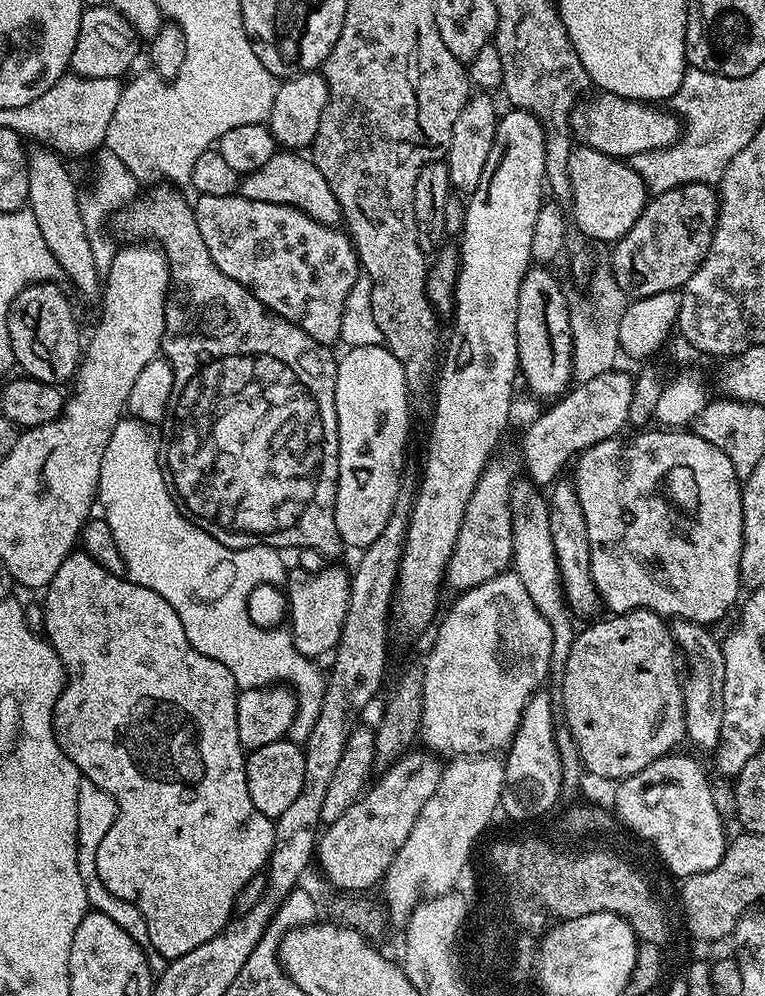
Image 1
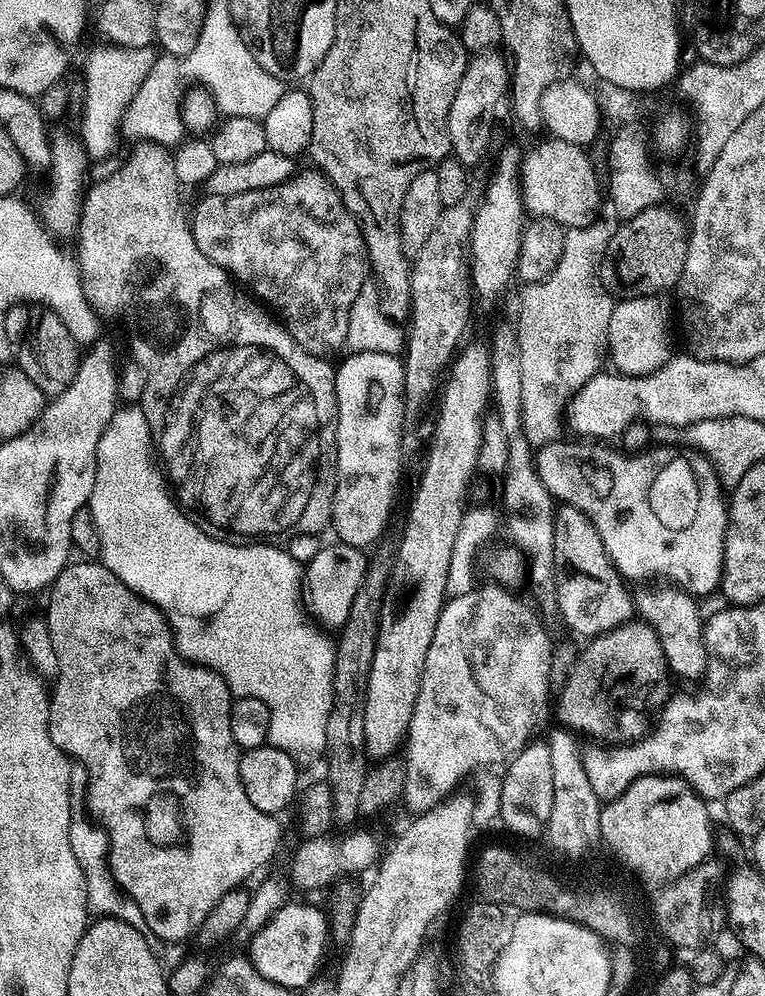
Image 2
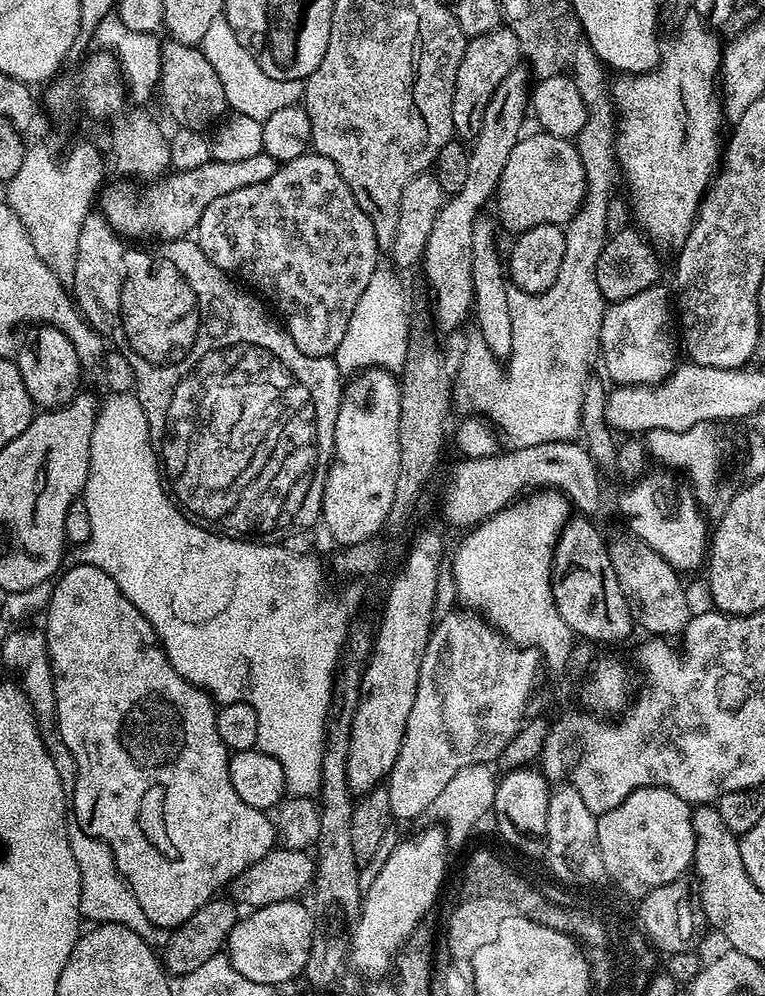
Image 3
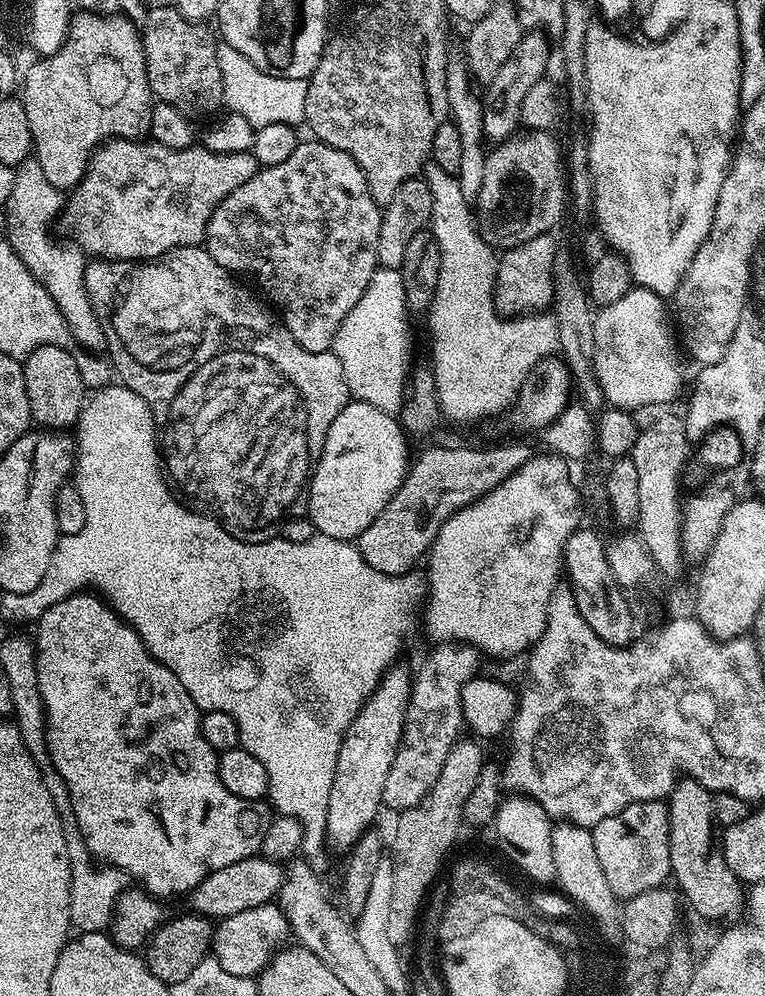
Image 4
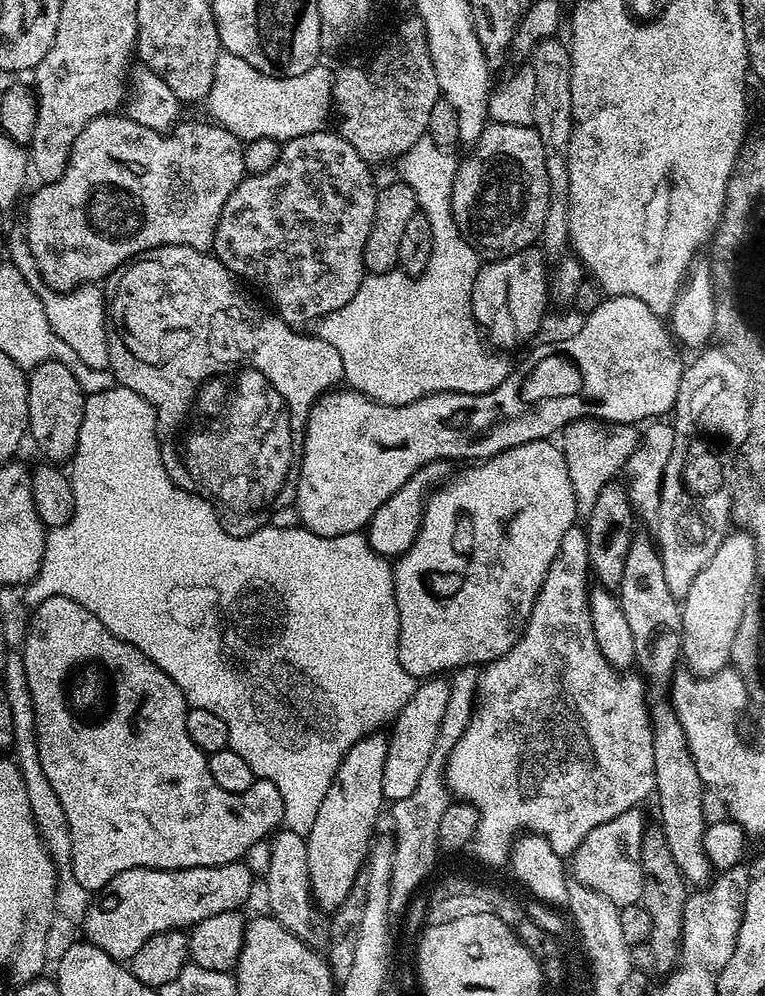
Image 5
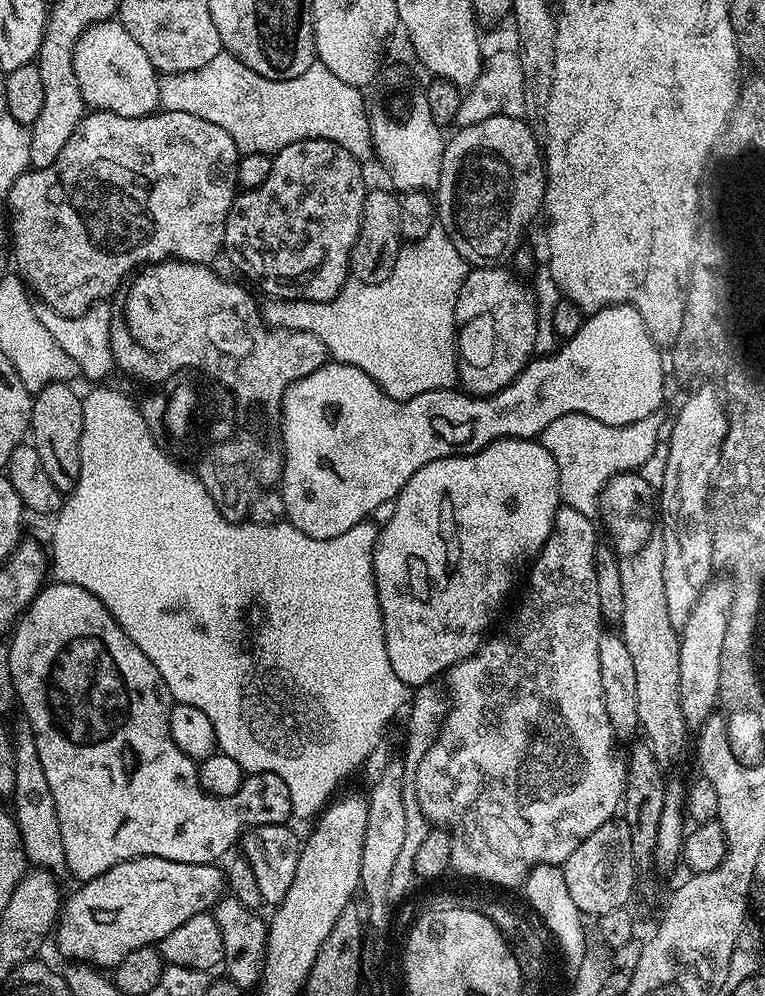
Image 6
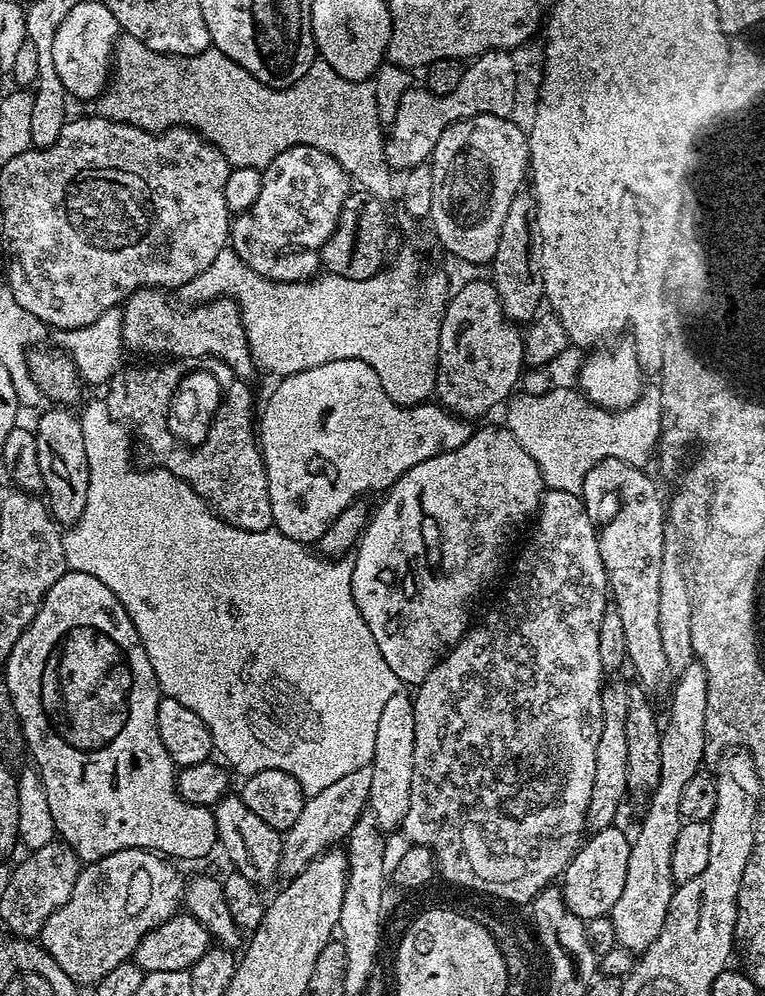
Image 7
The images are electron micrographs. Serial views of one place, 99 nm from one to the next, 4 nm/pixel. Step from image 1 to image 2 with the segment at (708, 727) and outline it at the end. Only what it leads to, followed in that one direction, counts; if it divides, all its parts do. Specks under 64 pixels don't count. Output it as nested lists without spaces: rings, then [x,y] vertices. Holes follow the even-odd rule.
[[[654,586],[650,592],[644,592],[634,600],[634,608],[639,619],[650,625],[654,634],[658,634],[658,642],[662,642],[662,650],[666,654],[669,673],[680,680],[703,681],[704,671],[708,669],[708,655],[704,645],[705,621],[700,620],[697,604],[687,593],[674,588]]]

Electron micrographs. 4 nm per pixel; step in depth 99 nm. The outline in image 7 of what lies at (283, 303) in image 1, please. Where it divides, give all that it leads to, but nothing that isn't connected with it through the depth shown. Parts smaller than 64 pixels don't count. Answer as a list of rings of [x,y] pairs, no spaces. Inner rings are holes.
[[[290,146],[290,150],[282,150],[274,162],[262,169],[262,190],[258,190],[254,206],[235,213],[230,224],[230,247],[236,251],[238,258],[242,258],[242,262],[246,262],[246,266],[250,266],[250,270],[254,270],[254,274],[262,274],[262,278],[270,278],[274,282],[311,280],[321,271],[324,244],[334,234],[353,188],[348,171],[326,154],[326,150],[318,150],[314,146]]]

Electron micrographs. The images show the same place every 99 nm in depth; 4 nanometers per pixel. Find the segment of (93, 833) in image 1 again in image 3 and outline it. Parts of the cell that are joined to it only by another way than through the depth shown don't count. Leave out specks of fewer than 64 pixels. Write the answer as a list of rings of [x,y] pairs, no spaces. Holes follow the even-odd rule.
[[[74,818],[68,820],[68,841],[70,850],[74,850],[74,862],[78,862],[81,917],[85,921],[92,920],[88,922],[93,925],[124,924],[148,944],[159,945],[162,940],[161,929],[155,928],[150,918],[146,918],[142,906],[138,906],[138,898],[134,898],[130,886],[124,881],[124,875],[118,870],[110,846],[97,836],[86,834]]]

